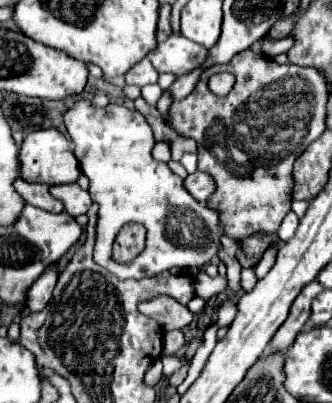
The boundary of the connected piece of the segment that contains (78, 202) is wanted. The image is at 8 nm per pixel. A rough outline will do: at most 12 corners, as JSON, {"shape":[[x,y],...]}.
{"shape":[[79,184],[51,186],[51,194],[65,204],[65,212],[81,216],[91,198]]}

